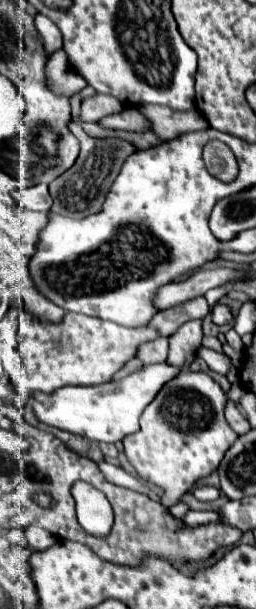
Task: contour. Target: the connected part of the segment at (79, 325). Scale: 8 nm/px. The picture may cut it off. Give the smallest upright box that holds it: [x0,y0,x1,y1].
[19,296,209,392]

